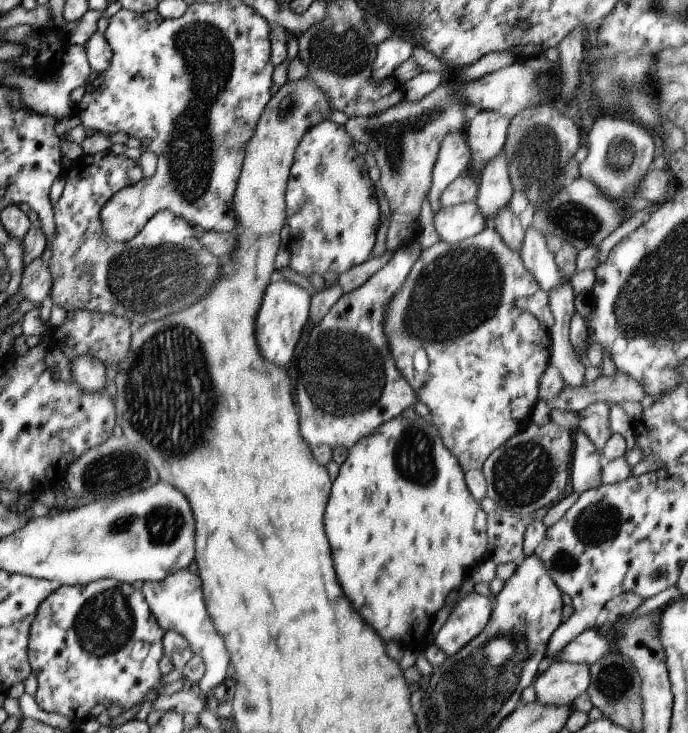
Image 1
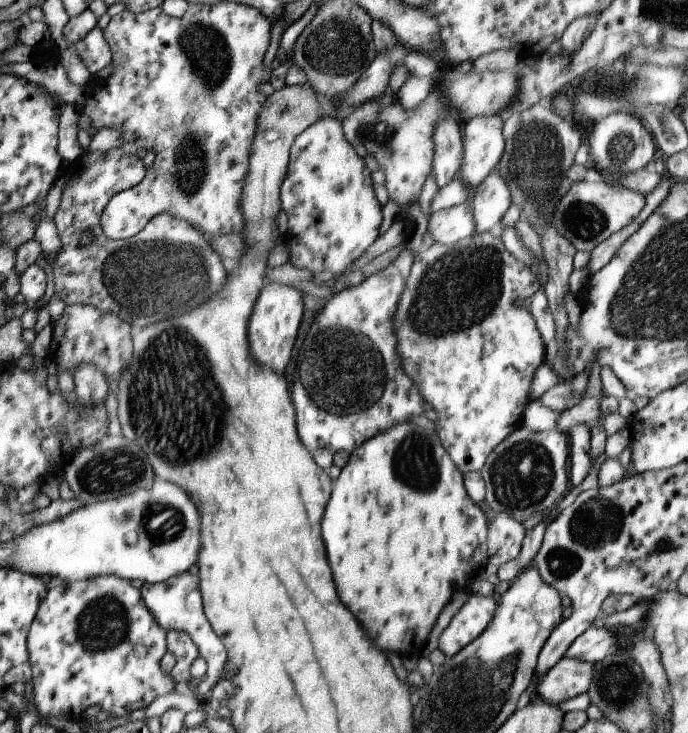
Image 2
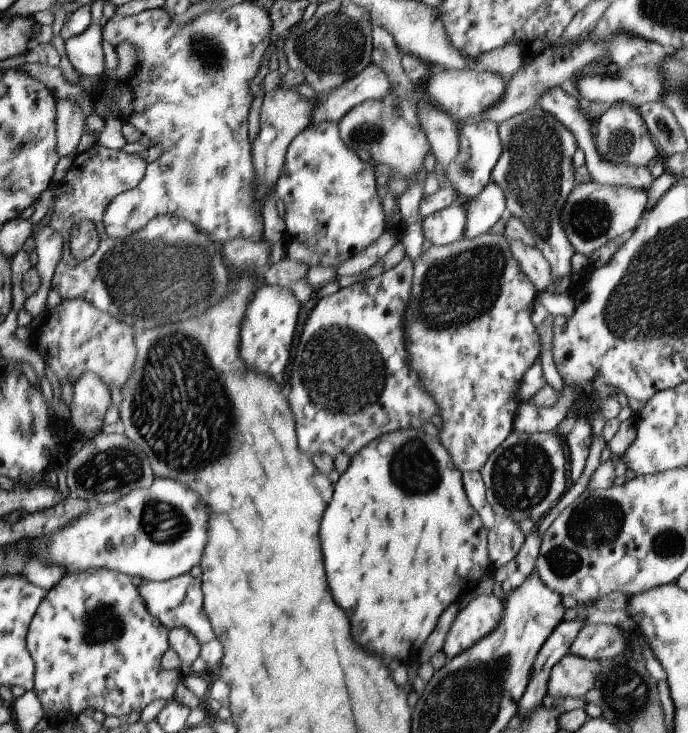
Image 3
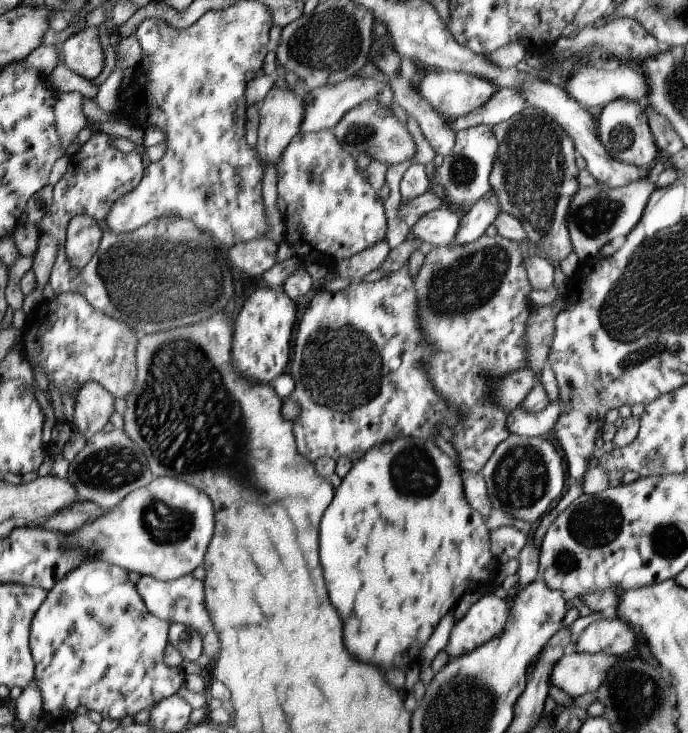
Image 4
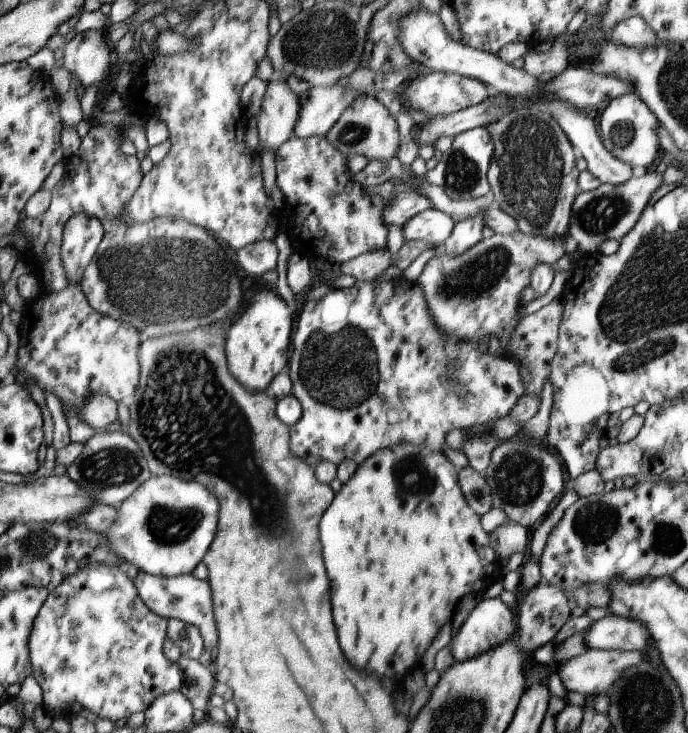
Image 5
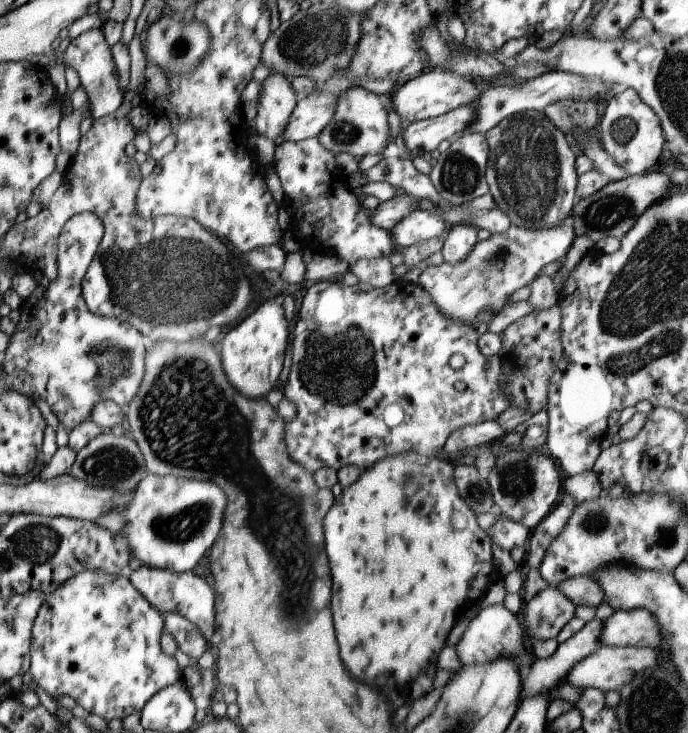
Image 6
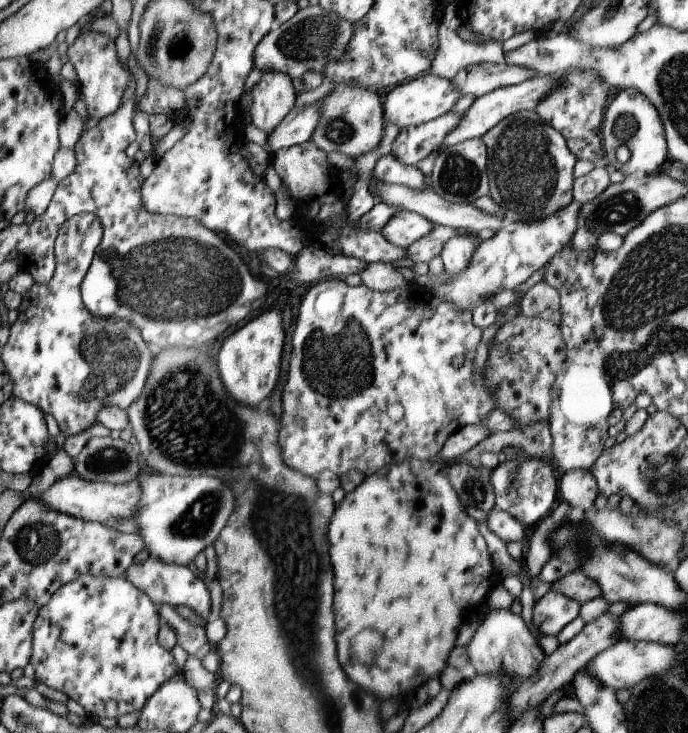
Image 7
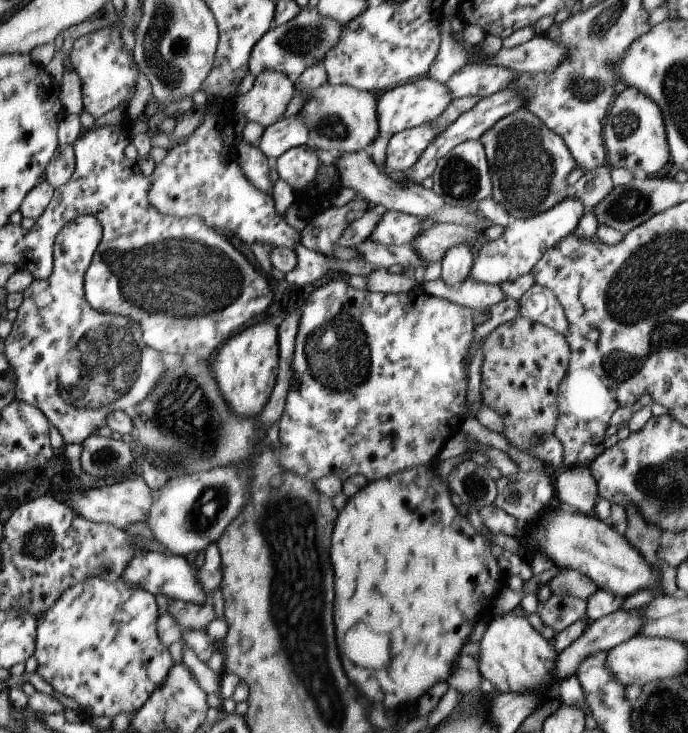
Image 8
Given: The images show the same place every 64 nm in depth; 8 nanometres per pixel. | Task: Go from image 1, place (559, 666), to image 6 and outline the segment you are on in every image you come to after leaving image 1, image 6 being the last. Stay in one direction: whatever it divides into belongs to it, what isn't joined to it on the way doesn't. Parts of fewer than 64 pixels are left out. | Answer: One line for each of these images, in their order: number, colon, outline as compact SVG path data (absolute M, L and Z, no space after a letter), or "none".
2: M563 656L553 668L549 668L549 672L541 678L541 682L535 684L535 688L537 696L541 696L545 704L557 706L563 700L587 692L591 680L593 680L593 664Z
3: M565 654L553 668L547 680L547 694L557 700L565 700L567 696L571 698L583 698L595 684L597 684L597 676L601 672L601 660L589 660L589 658L581 658L575 654Z
4: M575 650L565 652L553 666L551 682L559 688L559 692L565 692L571 696L587 694L599 690L599 686L605 682L607 672L619 662L619 658L611 654L577 654Z
5: M587 650L565 664L557 664L557 676L567 692L573 690L583 696L599 696L605 694L625 670L639 662L643 662L641 652Z
6: M599 646L593 654L583 658L567 676L567 684L573 688L597 688L601 692L619 690L623 684L629 684L637 674L645 672L647 668L657 666L659 652L655 648L637 648L637 646Z

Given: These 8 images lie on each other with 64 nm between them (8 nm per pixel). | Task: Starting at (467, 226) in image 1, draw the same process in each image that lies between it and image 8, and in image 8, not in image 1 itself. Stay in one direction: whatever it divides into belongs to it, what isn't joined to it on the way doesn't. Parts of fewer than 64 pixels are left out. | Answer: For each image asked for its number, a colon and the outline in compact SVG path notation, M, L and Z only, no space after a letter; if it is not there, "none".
2: M469 202L429 214L427 232L435 244L453 246L459 240L473 236L473 208Z
3: M455 200L451 206L423 218L423 238L433 246L449 246L463 238L465 230L465 204Z
4: M437 208L431 210L427 214L423 214L421 218L417 218L417 222L413 226L409 226L409 232L421 240L421 242L429 242L433 246L449 246L455 238L459 226L459 212L451 210L451 208Z
5: M423 210L409 218L407 224L403 224L403 244L405 242L425 242L427 246L439 246L447 240L451 234L455 222L451 216L439 212L439 210Z
6: M411 210L405 218L395 222L395 226L389 230L389 234L395 240L397 250L403 250L417 242L441 238L445 228L447 226L441 216L433 216L433 214L427 214L421 210Z
7: M399 210L397 214L393 214L387 224L383 226L383 230L379 230L383 234L383 238L399 248L409 248L415 240L423 238L425 234L429 234L435 226L431 222L427 222L423 216L411 214L411 212L403 212Z
8: M387 210L369 234L369 240L383 246L411 244L421 232L421 220L411 214Z

